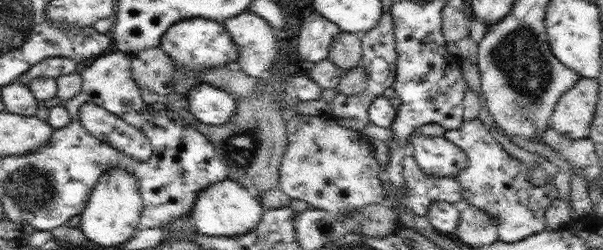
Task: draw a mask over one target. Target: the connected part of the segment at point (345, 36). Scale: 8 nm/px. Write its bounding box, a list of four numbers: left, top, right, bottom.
[328,31,362,74]

